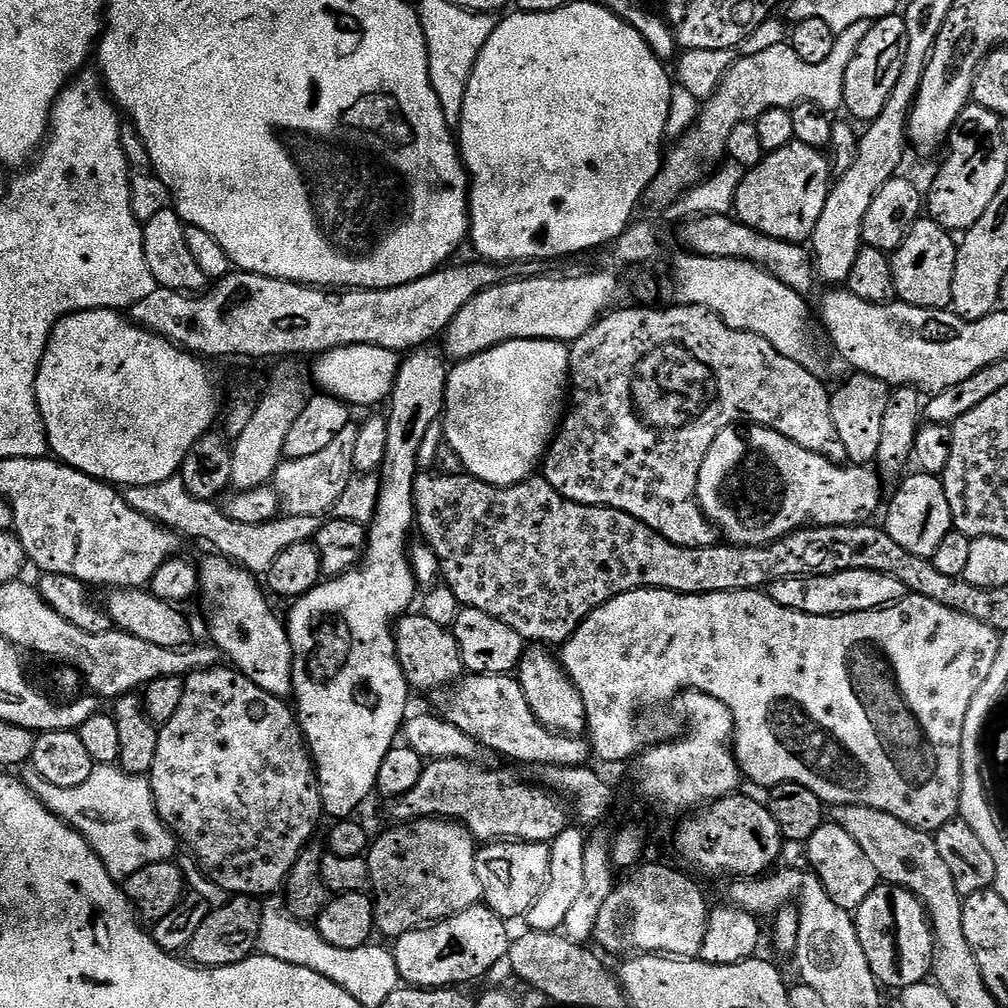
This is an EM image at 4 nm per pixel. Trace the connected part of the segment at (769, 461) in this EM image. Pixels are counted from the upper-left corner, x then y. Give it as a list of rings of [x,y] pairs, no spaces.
[[[730,426],[722,430],[714,438],[706,458],[702,462],[702,470],[698,474],[698,486],[696,487],[696,501],[700,503],[700,509],[703,510],[705,518],[709,524],[716,529],[717,533],[727,543],[739,546],[741,548],[760,548],[764,544],[773,544],[775,540],[781,540],[784,536],[789,536],[792,532],[797,532],[799,528],[805,526],[815,526],[817,528],[826,528],[828,526],[846,526],[847,524],[863,524],[869,519],[868,512],[872,512],[880,504],[880,492],[882,485],[880,477],[871,467],[868,466],[845,466],[836,464],[832,460],[827,460],[824,456],[814,454],[778,434],[772,428],[761,428],[759,426]]]

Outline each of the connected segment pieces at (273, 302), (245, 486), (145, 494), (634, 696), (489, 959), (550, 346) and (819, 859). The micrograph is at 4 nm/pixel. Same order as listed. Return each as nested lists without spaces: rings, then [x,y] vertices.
[[[487,262],[460,264],[457,268],[445,266],[439,272],[406,282],[406,286],[393,288],[345,288],[329,290],[313,288],[306,284],[295,284],[289,280],[275,280],[262,274],[233,270],[221,280],[215,281],[203,293],[185,294],[169,288],[157,287],[154,294],[142,298],[130,310],[132,323],[139,324],[148,332],[161,336],[177,348],[208,356],[257,356],[264,360],[267,356],[312,356],[341,348],[342,346],[382,346],[401,354],[423,349],[432,339],[443,337],[450,322],[478,294],[493,288],[498,282],[497,265]]]
[[[280,368],[272,376],[272,385],[261,395],[254,418],[250,418],[246,430],[238,434],[232,444],[232,463],[230,478],[232,488],[238,492],[249,492],[255,488],[265,487],[275,477],[276,467],[284,460],[286,437],[290,435],[290,426],[298,422],[298,414],[308,405],[310,391],[309,381],[296,368]]]
[[[178,474],[154,486],[129,488],[124,497],[127,504],[142,515],[171,529],[177,535],[210,544],[215,553],[239,564],[256,576],[267,575],[274,559],[287,547],[313,541],[326,522],[326,518],[320,515],[287,514],[269,523],[234,522],[217,503],[196,499],[190,495]]]
[[[639,588],[606,602],[587,616],[559,649],[558,659],[564,673],[574,682],[578,694],[582,694],[582,702],[586,706],[586,736],[590,741],[591,755],[595,759],[597,756],[604,764],[620,764],[631,756],[639,757],[656,744],[667,744],[668,741],[677,739],[682,732],[681,725],[679,728],[666,713],[660,711],[671,700],[673,703],[681,692],[701,692],[710,694],[710,698],[718,698],[722,706],[730,710],[732,750],[736,753],[741,773],[747,779],[749,776],[758,787],[770,790],[779,784],[794,782],[798,786],[806,786],[806,790],[814,790],[814,794],[818,794],[825,805],[841,808],[866,806],[890,814],[923,832],[935,833],[946,822],[957,819],[960,811],[960,759],[966,710],[970,710],[974,694],[978,694],[978,689],[982,682],[986,682],[994,666],[994,658],[998,658],[1000,638],[1001,633],[986,626],[986,622],[974,622],[974,618],[966,618],[966,614],[946,610],[946,606],[930,602],[930,598],[911,594],[888,608],[841,616],[811,616],[798,610],[786,610],[786,606],[778,606],[778,602],[771,600],[764,590],[687,596],[661,588]]]
[[[483,903],[475,904],[473,908],[462,910],[445,920],[438,920],[423,928],[415,928],[406,934],[395,937],[390,951],[398,966],[398,974],[405,985],[413,988],[450,988],[453,986],[468,986],[471,980],[480,980],[496,963],[503,961],[508,954],[510,935],[509,925],[498,914],[494,914]]]
[[[511,340],[505,344],[494,346],[482,354],[472,356],[469,360],[461,360],[449,371],[448,385],[444,395],[444,438],[447,447],[452,447],[454,455],[460,459],[460,464],[469,476],[476,476],[482,482],[493,484],[499,488],[509,488],[515,484],[529,479],[541,467],[542,461],[548,455],[548,449],[552,447],[560,425],[566,415],[566,401],[570,396],[570,373],[568,371],[568,354],[570,348],[563,340]]]
[[[826,822],[818,830],[814,830],[814,834],[806,842],[806,848],[807,867],[820,879],[820,885],[826,890],[826,894],[830,894],[830,898],[834,898],[838,906],[842,906],[842,910],[855,913],[856,908],[866,902],[870,890],[881,883],[880,876],[874,866],[870,866],[870,858],[866,858],[862,846],[858,846],[858,842],[854,842],[854,838],[850,838],[850,834],[846,834],[840,824]]]

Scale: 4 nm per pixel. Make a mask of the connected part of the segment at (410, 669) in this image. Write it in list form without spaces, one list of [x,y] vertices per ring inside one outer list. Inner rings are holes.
[[[405,614],[394,624],[398,662],[408,680],[409,689],[439,693],[455,685],[456,681],[465,675],[466,669],[462,662],[462,654],[458,650],[458,642],[447,627],[432,622],[423,614],[412,615]]]

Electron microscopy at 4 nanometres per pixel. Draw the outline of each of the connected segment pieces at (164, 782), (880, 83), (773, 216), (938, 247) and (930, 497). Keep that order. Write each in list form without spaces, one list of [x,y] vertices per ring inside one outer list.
[[[217,666],[207,668],[201,672],[190,672],[184,677],[184,694],[182,703],[178,706],[174,718],[166,722],[160,728],[158,738],[158,754],[154,754],[154,766],[150,773],[152,793],[154,794],[154,806],[158,810],[160,820],[172,831],[177,841],[182,842],[196,855],[198,863],[204,867],[204,872],[221,888],[224,894],[235,894],[240,898],[257,898],[256,896],[268,896],[285,887],[288,875],[298,858],[309,847],[312,835],[316,832],[320,820],[324,816],[324,807],[320,797],[320,780],[316,777],[316,765],[312,762],[308,746],[304,742],[304,734],[300,730],[300,722],[297,713],[291,707],[288,708],[283,699],[274,694],[266,694],[250,678],[236,671],[231,666]]]
[[[903,15],[887,16],[872,23],[870,34],[862,38],[862,46],[858,46],[854,58],[850,58],[850,66],[846,66],[843,107],[848,108],[854,119],[870,122],[878,118],[878,114],[882,114],[882,106],[886,106],[886,98],[890,98],[890,93],[902,74],[907,45]]]
[[[790,143],[782,150],[765,155],[758,167],[745,171],[744,180],[736,195],[735,219],[741,220],[756,232],[766,234],[770,238],[785,240],[791,244],[803,245],[811,241],[814,226],[818,226],[818,218],[822,214],[822,206],[826,206],[826,198],[830,185],[834,180],[834,168],[829,157],[818,148],[805,144]]]
[[[927,218],[917,220],[910,234],[906,234],[902,246],[890,256],[896,300],[919,308],[947,309],[951,305],[954,290],[957,247],[953,233]]]
[[[916,470],[901,480],[900,487],[895,489],[891,496],[888,513],[882,521],[884,531],[890,534],[890,538],[894,538],[894,542],[898,542],[898,546],[904,547],[910,554],[931,558],[934,550],[938,550],[942,538],[946,538],[946,534],[954,530],[950,501],[946,499],[943,479]]]

